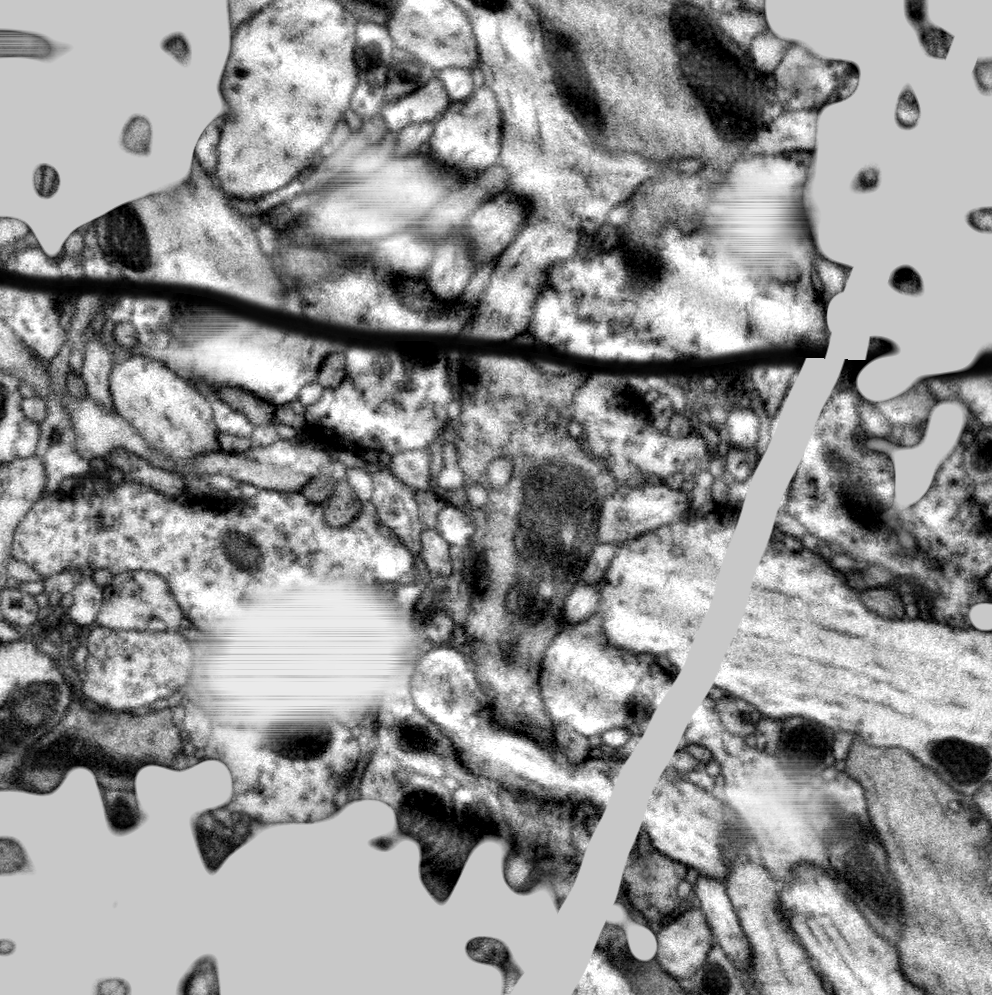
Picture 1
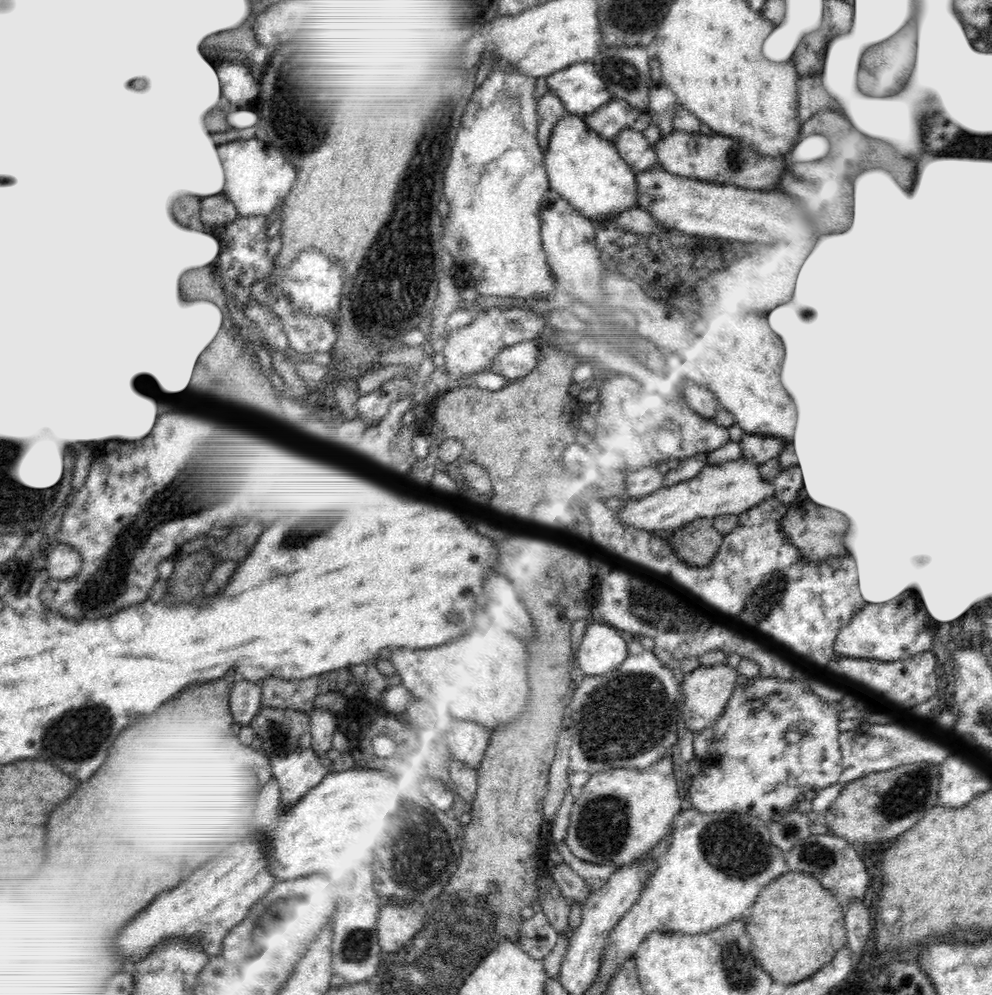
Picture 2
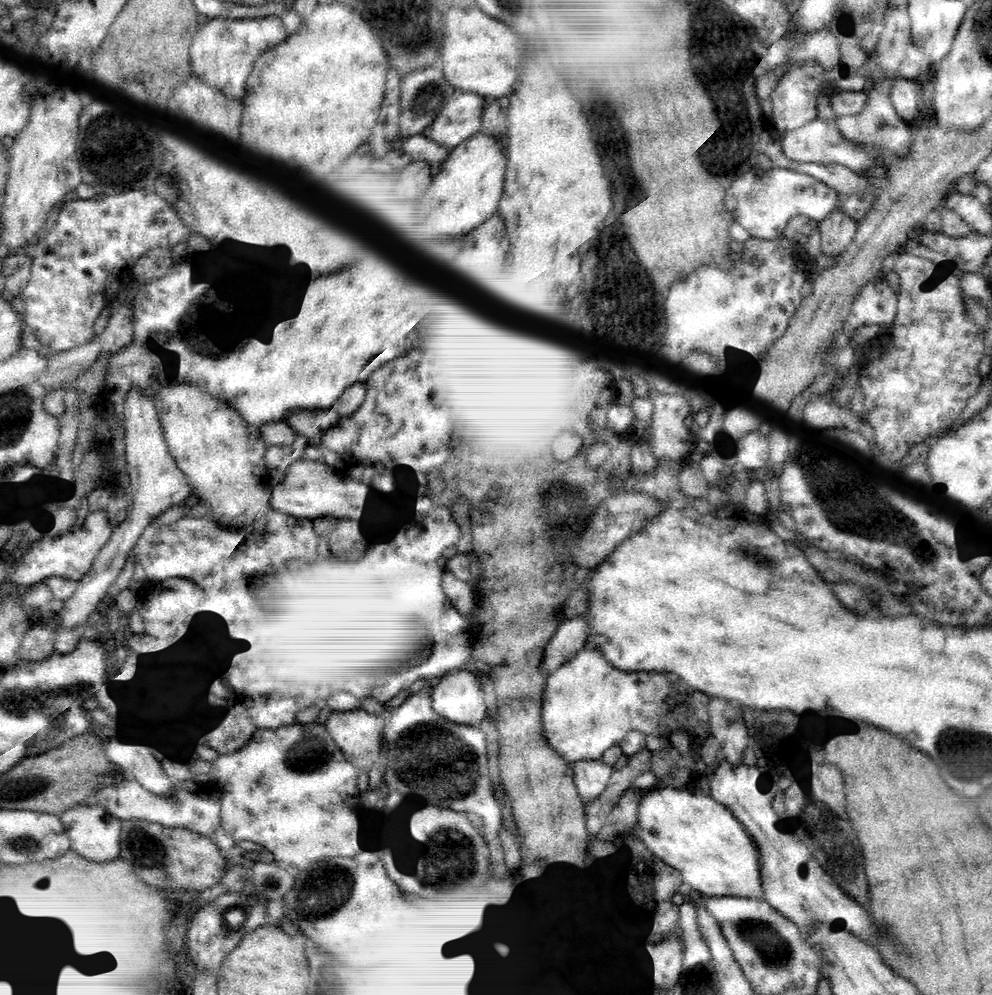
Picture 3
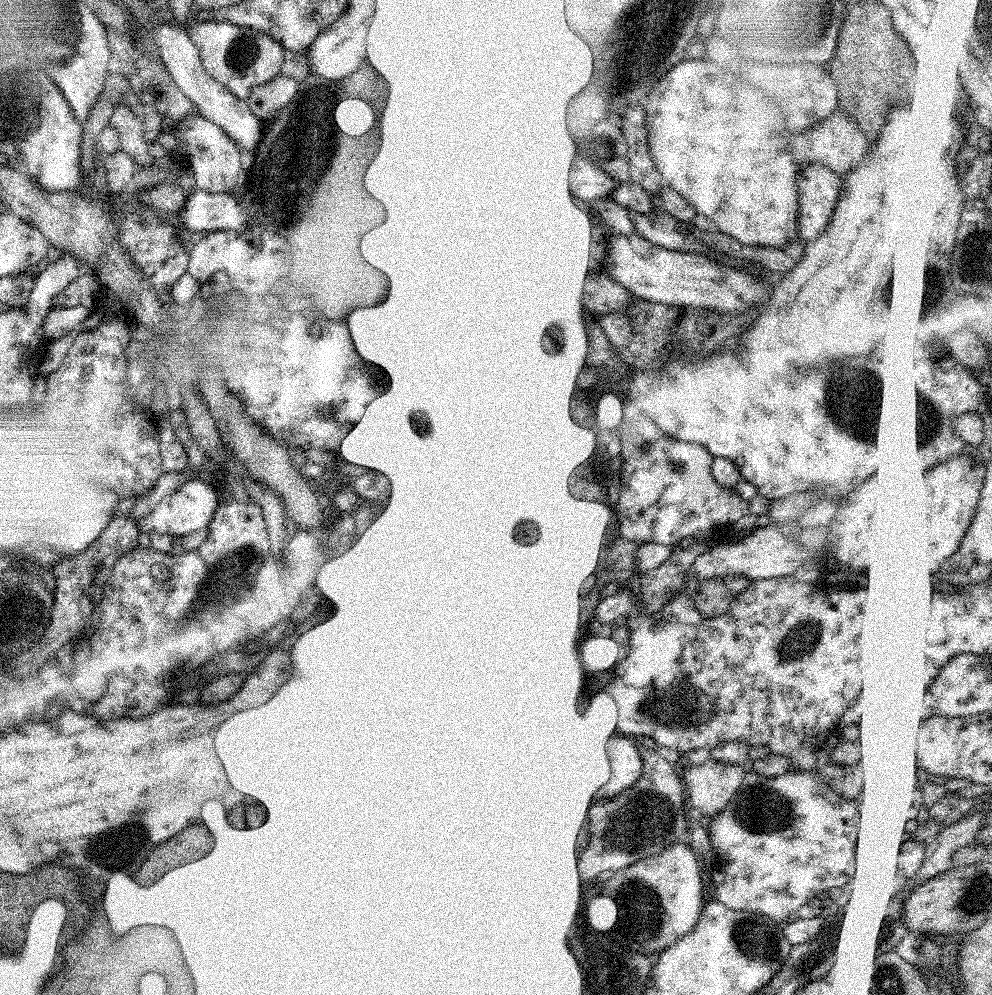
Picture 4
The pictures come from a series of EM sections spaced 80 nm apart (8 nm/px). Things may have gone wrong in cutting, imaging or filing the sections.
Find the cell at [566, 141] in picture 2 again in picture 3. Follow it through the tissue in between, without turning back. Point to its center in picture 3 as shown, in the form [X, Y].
[465, 192]

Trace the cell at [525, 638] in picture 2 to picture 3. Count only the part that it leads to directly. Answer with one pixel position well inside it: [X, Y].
[570, 637]

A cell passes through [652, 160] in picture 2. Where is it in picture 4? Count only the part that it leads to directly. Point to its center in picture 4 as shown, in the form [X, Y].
[614, 218]

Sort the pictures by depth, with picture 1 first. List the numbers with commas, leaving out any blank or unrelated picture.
1, 4, 3, 2

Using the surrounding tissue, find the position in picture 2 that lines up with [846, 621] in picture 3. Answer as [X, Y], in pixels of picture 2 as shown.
[215, 596]

